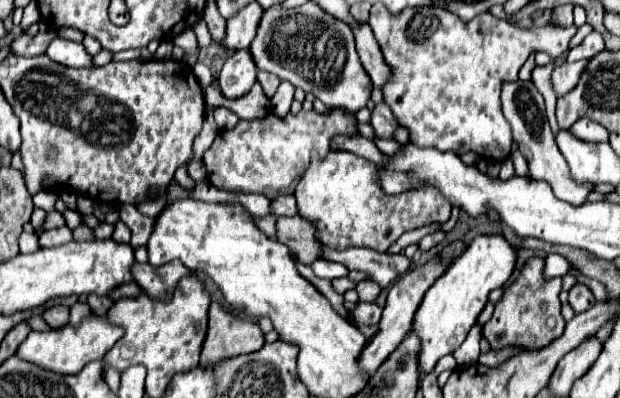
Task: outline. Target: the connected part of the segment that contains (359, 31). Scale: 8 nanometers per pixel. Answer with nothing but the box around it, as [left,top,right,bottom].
[353,22,391,88]

